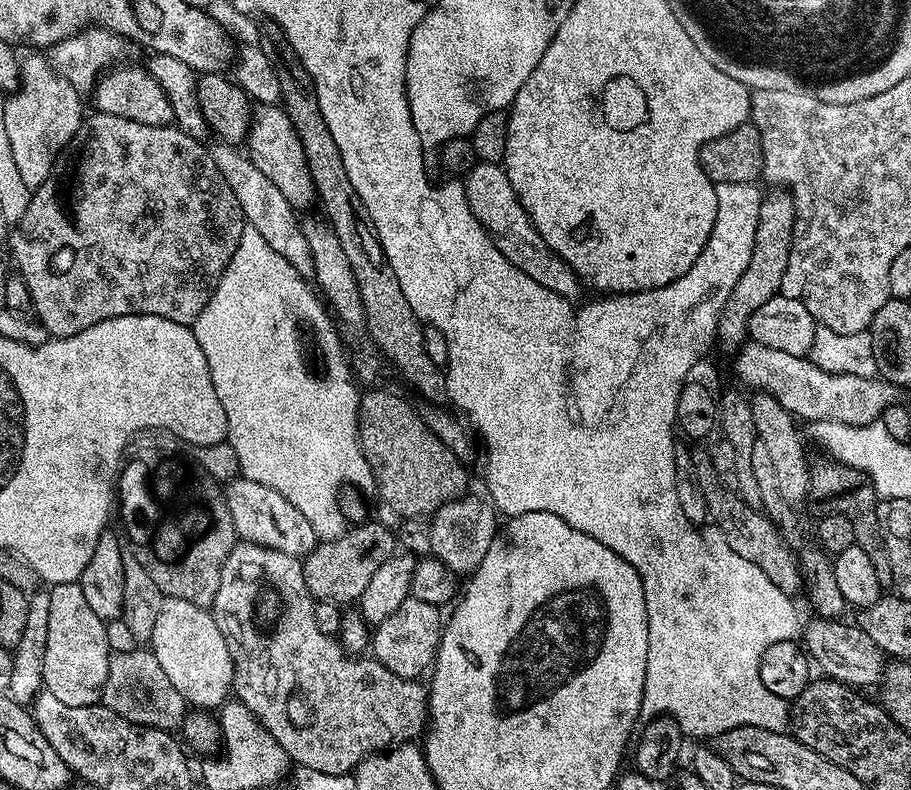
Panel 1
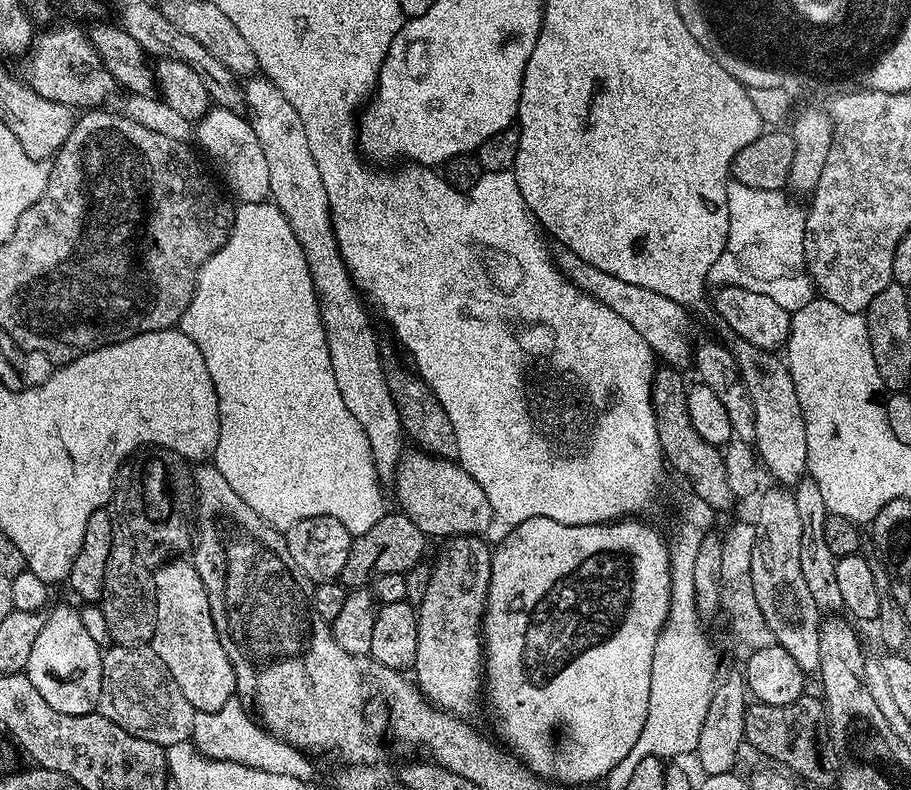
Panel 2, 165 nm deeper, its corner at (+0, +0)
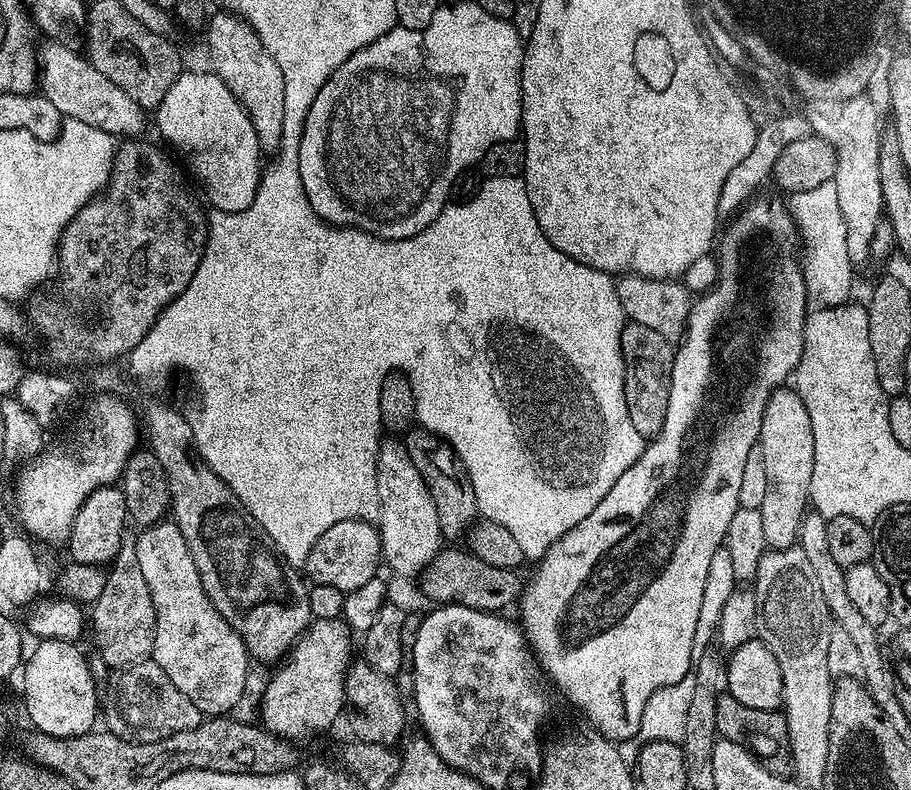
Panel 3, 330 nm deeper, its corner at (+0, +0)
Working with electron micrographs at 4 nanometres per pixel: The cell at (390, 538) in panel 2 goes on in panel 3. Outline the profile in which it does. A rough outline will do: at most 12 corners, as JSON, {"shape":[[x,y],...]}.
{"shape":[[444,546],[418,577],[433,605],[499,613],[522,580],[460,546]]}

